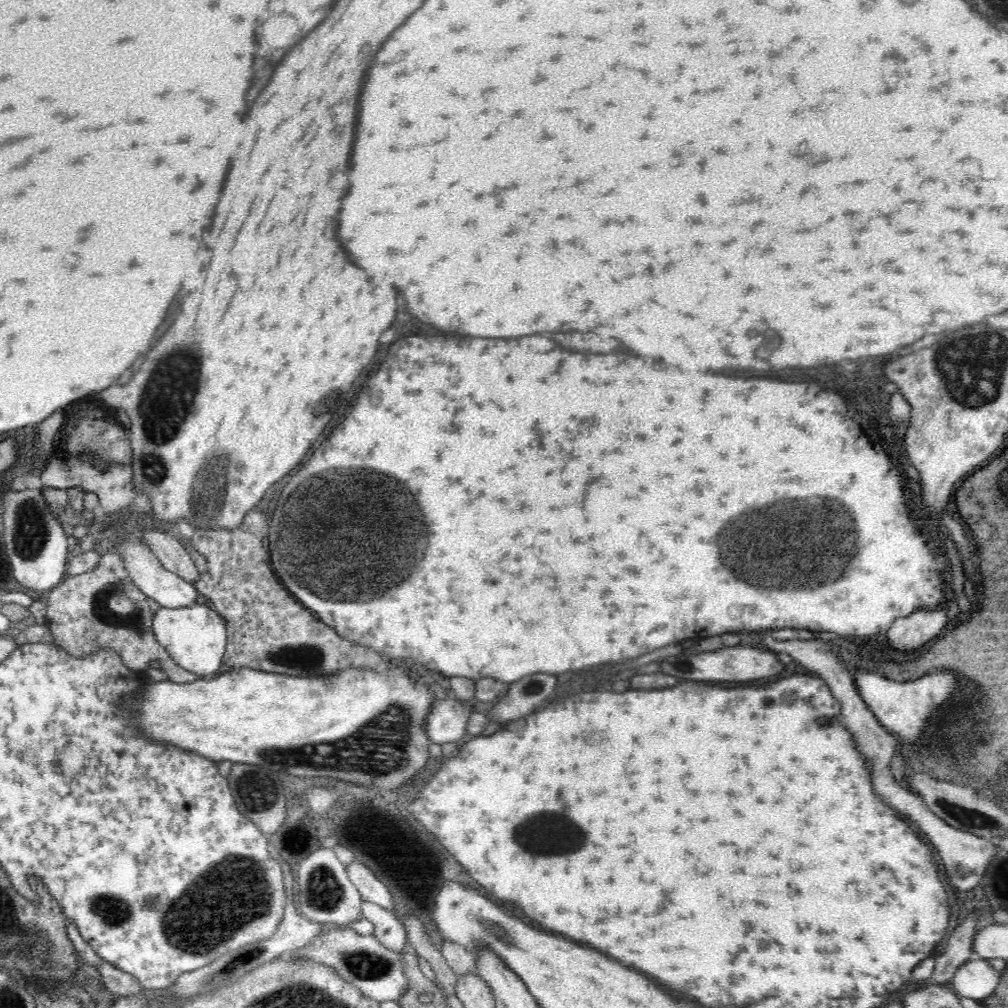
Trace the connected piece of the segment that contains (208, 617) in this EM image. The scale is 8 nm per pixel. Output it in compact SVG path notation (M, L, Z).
M194 603L180 608L160 607L153 618L153 632L172 660L191 673L209 678L222 666L227 643L225 620L207 605Z

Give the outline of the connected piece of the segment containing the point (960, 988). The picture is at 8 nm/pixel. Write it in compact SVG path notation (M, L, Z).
M970 959L959 966L950 982L960 997L980 1001L998 988L1000 974L984 959Z

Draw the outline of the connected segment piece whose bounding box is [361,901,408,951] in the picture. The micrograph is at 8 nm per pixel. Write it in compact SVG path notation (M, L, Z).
M362 902L362 918L374 924L372 935L392 951L408 950L407 934L403 921L393 912L368 902Z

